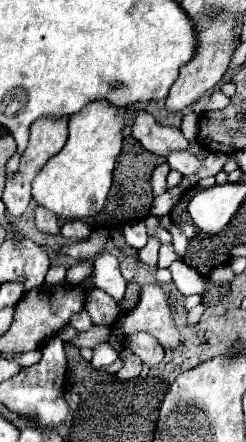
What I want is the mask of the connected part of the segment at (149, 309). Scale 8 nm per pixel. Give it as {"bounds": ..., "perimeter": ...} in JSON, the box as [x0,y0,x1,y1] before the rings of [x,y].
{"bounds":[123,284,181,348],"perimeter":[[[159,284],[145,286],[139,304],[129,314],[123,314],[123,336],[131,336],[135,332],[153,334],[165,348],[179,346],[181,332],[171,318],[167,294]]]}

